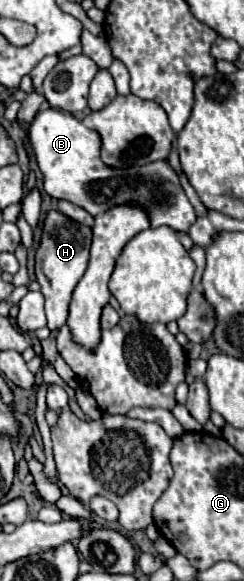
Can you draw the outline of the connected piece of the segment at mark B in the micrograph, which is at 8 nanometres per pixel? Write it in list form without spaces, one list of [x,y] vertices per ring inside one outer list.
[[[46,109],[36,113],[32,123],[28,125],[28,137],[36,153],[38,167],[44,175],[44,191],[50,197],[66,199],[86,209],[92,217],[112,207],[132,203],[146,211],[152,229],[166,225],[178,233],[188,233],[190,225],[196,221],[194,207],[190,205],[180,185],[180,179],[168,161],[160,159],[142,167],[128,169],[108,167],[100,159],[100,133],[82,125],[82,121],[72,113],[58,109]]]

